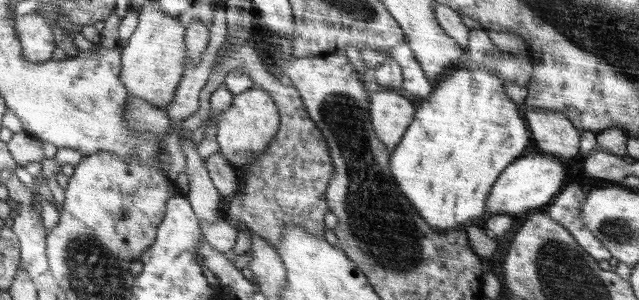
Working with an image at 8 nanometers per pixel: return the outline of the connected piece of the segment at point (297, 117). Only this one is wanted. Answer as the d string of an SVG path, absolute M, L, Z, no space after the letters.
M237 45L229 53L223 53L219 47L210 79L201 90L199 105L210 107L212 92L222 86L224 77L233 70L243 70L252 77L256 87L271 93L280 115L280 126L264 154L247 167L243 192L230 200L233 211L231 219L241 221L246 229L266 239L274 247L280 242L282 231L288 225L298 225L315 237L325 238L323 218L328 211L326 191L334 172L326 139L312 121L301 96L297 95L297 89L283 85L271 73L267 73L263 61L249 45Z

